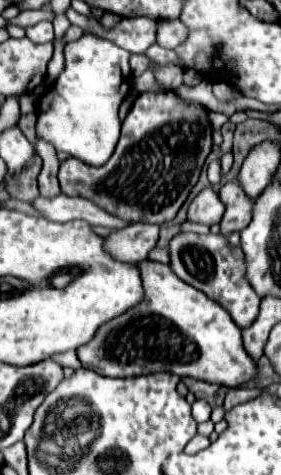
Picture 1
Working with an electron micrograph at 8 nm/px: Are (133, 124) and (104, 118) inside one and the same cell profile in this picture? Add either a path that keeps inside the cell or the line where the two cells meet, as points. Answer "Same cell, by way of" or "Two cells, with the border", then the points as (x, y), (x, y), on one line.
Two cells, with the border (71, 157), (77, 158), (90, 166), (103, 166), (112, 157), (118, 145), (121, 136), (121, 122)

